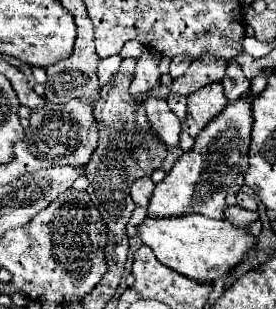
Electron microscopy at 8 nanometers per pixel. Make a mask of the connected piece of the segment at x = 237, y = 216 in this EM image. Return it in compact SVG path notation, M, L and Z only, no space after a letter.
M228 206L226 208L226 220L232 222L234 226L248 226L250 222L258 220L258 213L244 210L240 206Z

